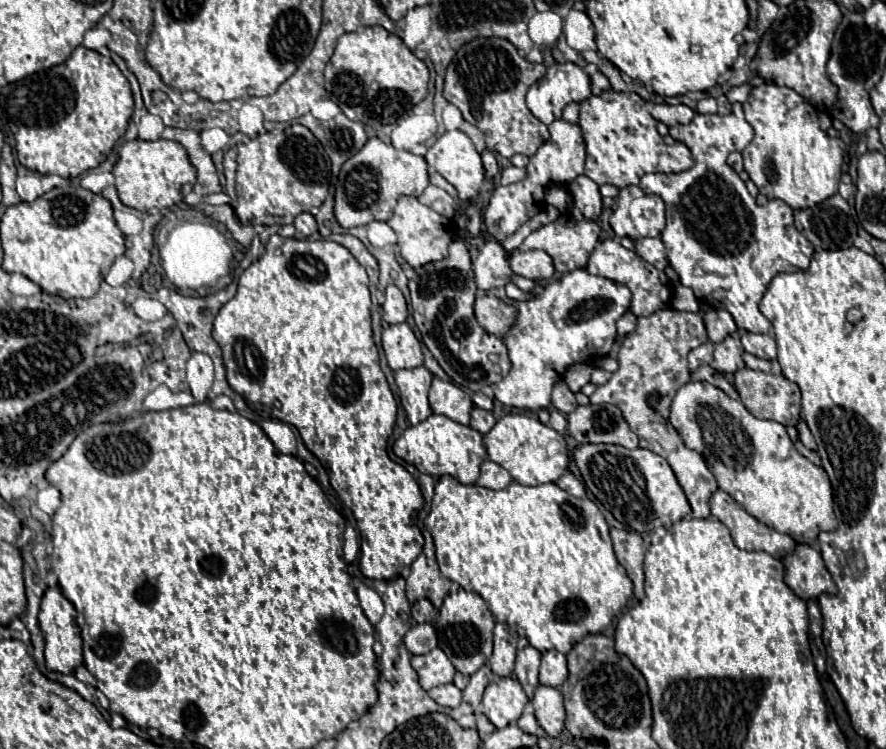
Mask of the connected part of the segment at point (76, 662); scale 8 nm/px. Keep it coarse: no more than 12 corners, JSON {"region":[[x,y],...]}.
{"region":[[46,589],[38,615],[48,671],[82,665],[74,605]]}

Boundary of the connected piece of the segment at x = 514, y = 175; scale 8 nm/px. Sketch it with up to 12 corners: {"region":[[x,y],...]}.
{"region":[[510,165],[502,171],[500,185],[510,185],[526,177],[526,169]]}

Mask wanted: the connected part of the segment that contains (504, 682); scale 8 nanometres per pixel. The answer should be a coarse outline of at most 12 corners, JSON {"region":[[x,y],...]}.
{"region":[[514,677],[486,687],[482,713],[502,729],[518,721],[528,697]]}

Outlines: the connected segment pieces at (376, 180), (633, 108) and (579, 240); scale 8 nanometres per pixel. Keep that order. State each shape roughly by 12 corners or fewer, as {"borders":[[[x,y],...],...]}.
{"borders":[[[370,137],[338,175],[344,227],[388,221],[428,187],[424,157]],[[638,93],[580,103],[586,171],[598,185],[694,165],[666,145]],[[572,215],[532,231],[522,251],[546,251],[558,273],[584,269],[600,227]]]}

